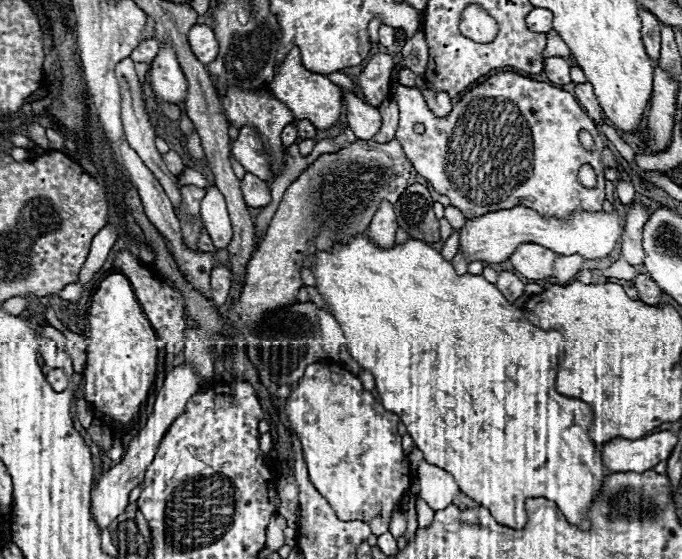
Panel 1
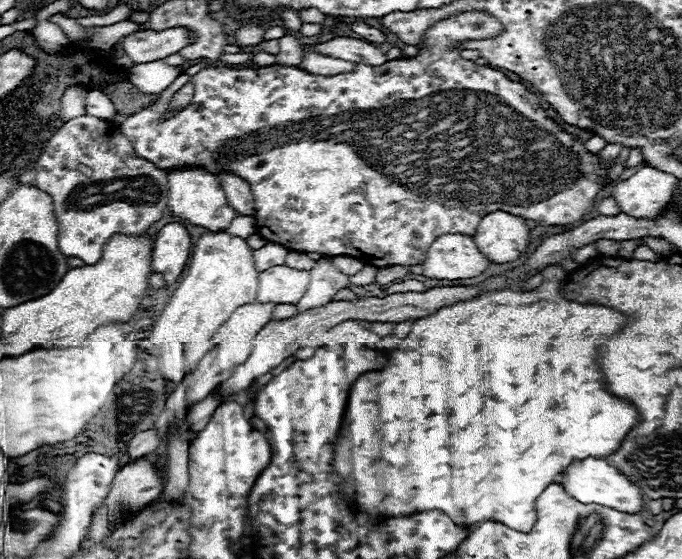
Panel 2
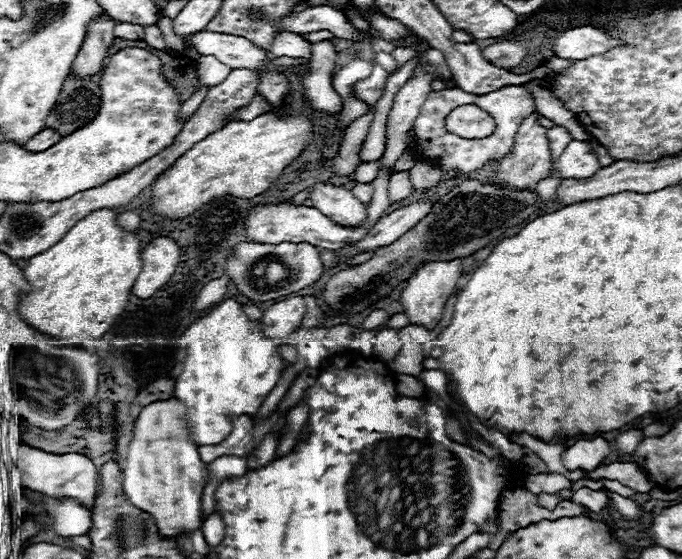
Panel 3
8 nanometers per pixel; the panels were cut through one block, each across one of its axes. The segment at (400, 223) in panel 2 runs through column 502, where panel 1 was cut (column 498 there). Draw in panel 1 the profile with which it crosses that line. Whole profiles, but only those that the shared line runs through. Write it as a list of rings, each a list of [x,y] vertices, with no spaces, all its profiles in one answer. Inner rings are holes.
[[[500,72],[488,78],[478,88],[466,92],[446,118],[436,118],[418,88],[398,86],[394,100],[400,108],[400,126],[396,138],[400,140],[408,160],[420,176],[424,176],[436,192],[450,198],[452,206],[460,208],[466,218],[478,218],[488,210],[508,210],[512,206],[528,206],[544,216],[564,218],[572,210],[600,212],[604,204],[604,168],[602,150],[604,140],[598,134],[592,118],[580,108],[578,100],[556,86],[536,82],[514,72]],[[424,124],[426,132],[416,134],[414,126]],[[588,130],[594,136],[594,150],[586,152],[578,140],[578,132]],[[590,164],[598,174],[598,186],[588,190],[578,182],[578,168]]]

